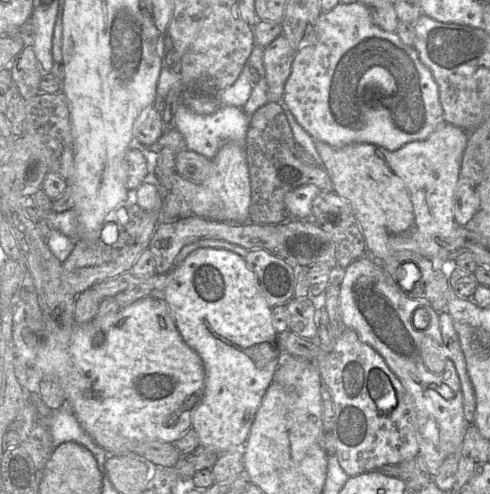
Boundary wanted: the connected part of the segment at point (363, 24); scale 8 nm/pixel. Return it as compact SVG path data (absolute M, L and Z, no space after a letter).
M354 1L351 4L338 3L330 11L321 12L313 25L313 29L317 34L317 42L314 44L302 44L297 50L292 63L291 73L285 83L281 103L289 108L299 125L315 141L325 142L334 148L341 148L352 143L370 143L381 146L389 151L395 151L409 142L426 139L444 123L439 89L432 73L421 62L417 51L412 46L404 44L396 32L387 32L376 25L368 6L358 1Z

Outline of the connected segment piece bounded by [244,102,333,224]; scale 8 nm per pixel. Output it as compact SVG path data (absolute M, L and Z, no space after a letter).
M268 102L250 117L244 142L250 174L251 205L249 222L254 224L281 224L289 220L285 196L294 189L315 185L322 192L333 191L330 176L320 166L307 165L294 154L295 139L281 103Z

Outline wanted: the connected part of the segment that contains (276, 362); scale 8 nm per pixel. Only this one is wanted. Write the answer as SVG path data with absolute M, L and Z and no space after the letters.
M197 249L168 274L167 283L161 286L162 297L183 340L200 356L205 371L203 398L193 414L192 428L200 439L200 445L220 452L240 450L246 444L263 396L280 365L281 350L279 334L273 325L273 308L269 306L254 272L244 258L233 251Z

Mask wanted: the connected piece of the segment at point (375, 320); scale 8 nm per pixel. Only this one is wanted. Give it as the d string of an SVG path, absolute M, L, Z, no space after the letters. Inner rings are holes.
M368 257L355 260L342 273L339 305L346 329L355 331L362 342L383 357L412 396L417 412L419 455L434 477L447 457L456 453L460 456L466 429L468 425L473 425L468 424L464 417L463 393L453 362L447 358L443 372L434 374L426 368L422 359L421 341L424 336L431 337L439 346L443 345L439 313L427 299L404 291L380 265ZM419 308L425 309L428 315L428 326L424 330L413 324L413 314ZM442 386L452 390L451 398L445 399L440 395L439 388Z

